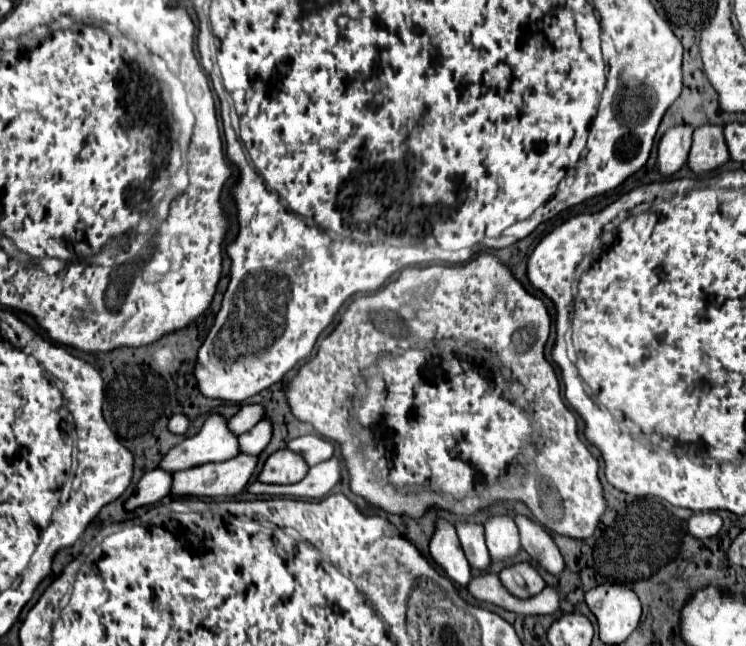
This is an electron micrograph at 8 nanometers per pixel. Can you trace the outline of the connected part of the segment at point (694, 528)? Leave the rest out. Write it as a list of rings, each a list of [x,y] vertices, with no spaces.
[[[698,512],[688,520],[688,532],[694,538],[710,538],[722,526],[722,518],[716,512]]]

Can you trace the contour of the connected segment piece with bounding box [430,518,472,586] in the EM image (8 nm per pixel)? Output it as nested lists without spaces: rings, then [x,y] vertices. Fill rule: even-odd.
[[[438,518],[436,526],[434,526],[434,534],[430,540],[430,554],[434,558],[434,562],[438,566],[444,568],[446,576],[458,584],[458,586],[466,586],[470,580],[470,564],[462,552],[462,546],[458,542],[456,530],[454,526],[444,520]]]

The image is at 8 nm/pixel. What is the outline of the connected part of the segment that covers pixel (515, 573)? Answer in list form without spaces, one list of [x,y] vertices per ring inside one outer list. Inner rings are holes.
[[[518,562],[518,564],[506,566],[500,572],[500,580],[518,598],[528,598],[532,594],[538,594],[546,586],[542,576],[530,562]]]

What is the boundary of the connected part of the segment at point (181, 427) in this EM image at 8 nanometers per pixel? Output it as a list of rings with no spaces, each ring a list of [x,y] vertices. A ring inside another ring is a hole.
[[[174,416],[172,420],[170,420],[170,432],[174,432],[174,434],[184,434],[186,430],[188,430],[188,426],[190,426],[190,420],[188,420],[188,416]]]

